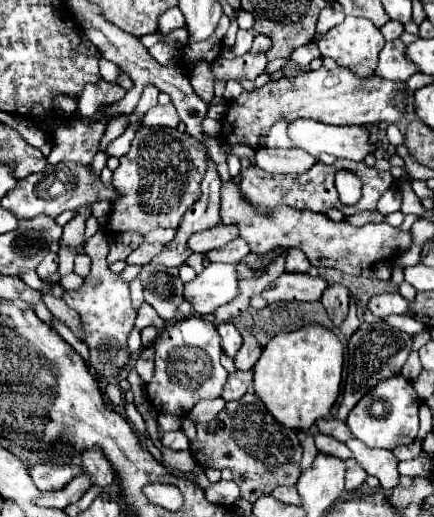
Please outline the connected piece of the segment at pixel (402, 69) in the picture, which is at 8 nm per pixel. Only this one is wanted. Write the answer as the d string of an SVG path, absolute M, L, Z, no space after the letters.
M399 39L387 41L383 51L379 53L379 65L375 75L393 81L406 81L413 73L417 73L417 67L405 59L403 51L405 45Z

